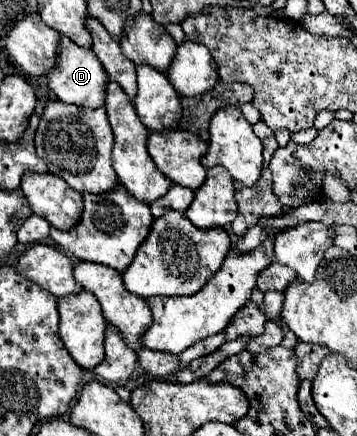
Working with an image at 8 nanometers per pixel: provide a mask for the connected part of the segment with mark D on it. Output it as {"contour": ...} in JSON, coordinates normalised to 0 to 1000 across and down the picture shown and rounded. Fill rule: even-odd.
{"contour":[[[171,83],[160,142],[148,161],[132,170],[132,179],[137,179],[137,202],[154,211],[154,220],[188,239],[210,239],[232,248],[272,248],[272,243],[289,243],[294,234],[294,193],[305,188],[305,179],[283,138],[261,128],[255,110],[210,106],[204,92],[182,83]]]}

